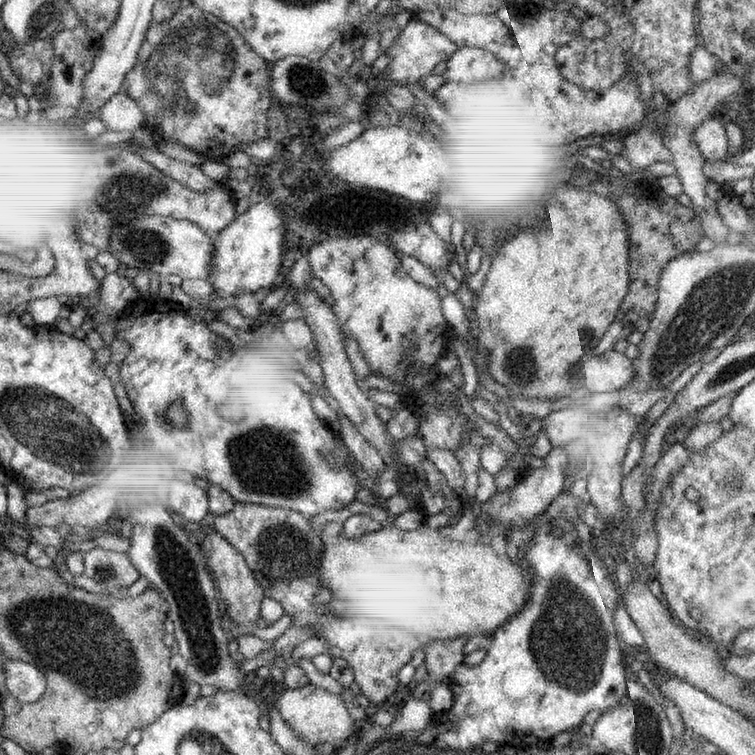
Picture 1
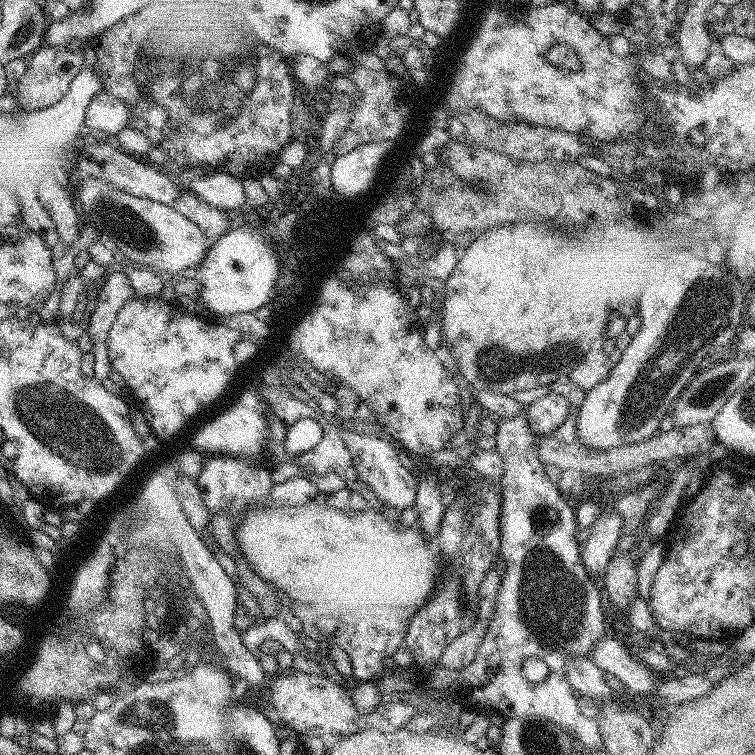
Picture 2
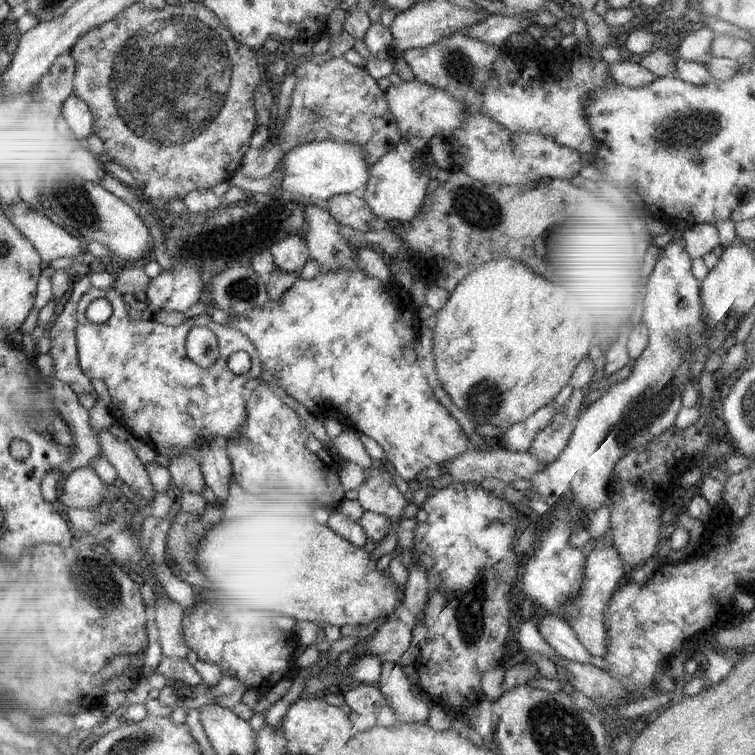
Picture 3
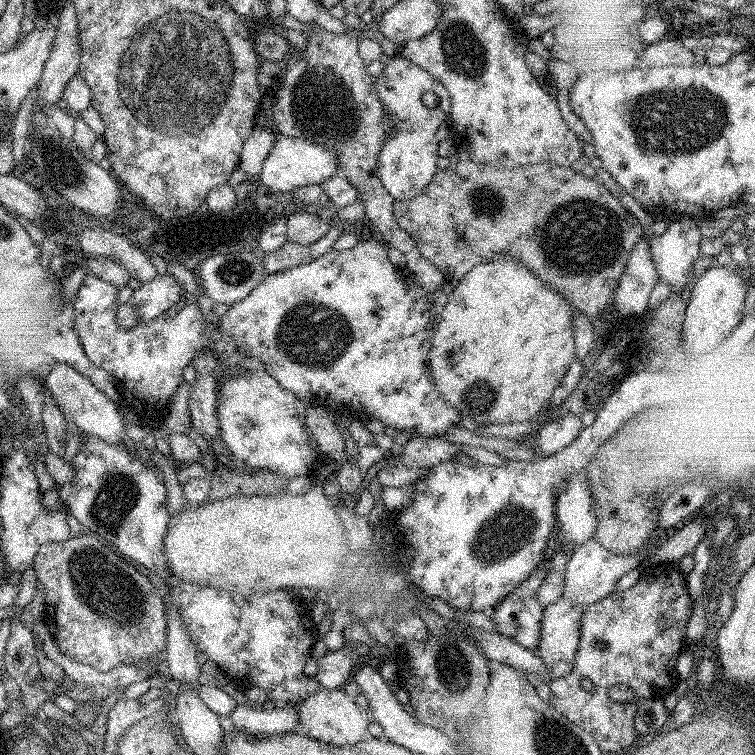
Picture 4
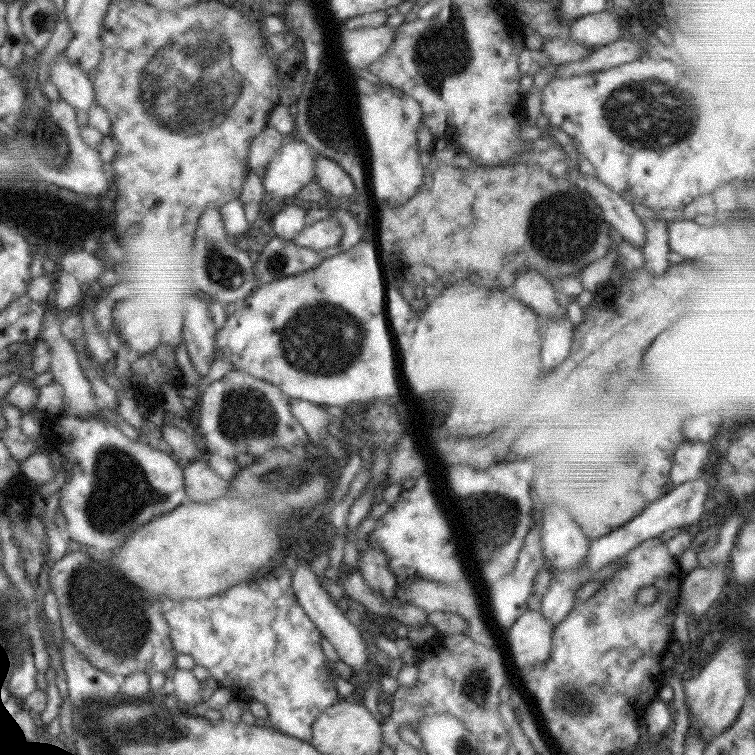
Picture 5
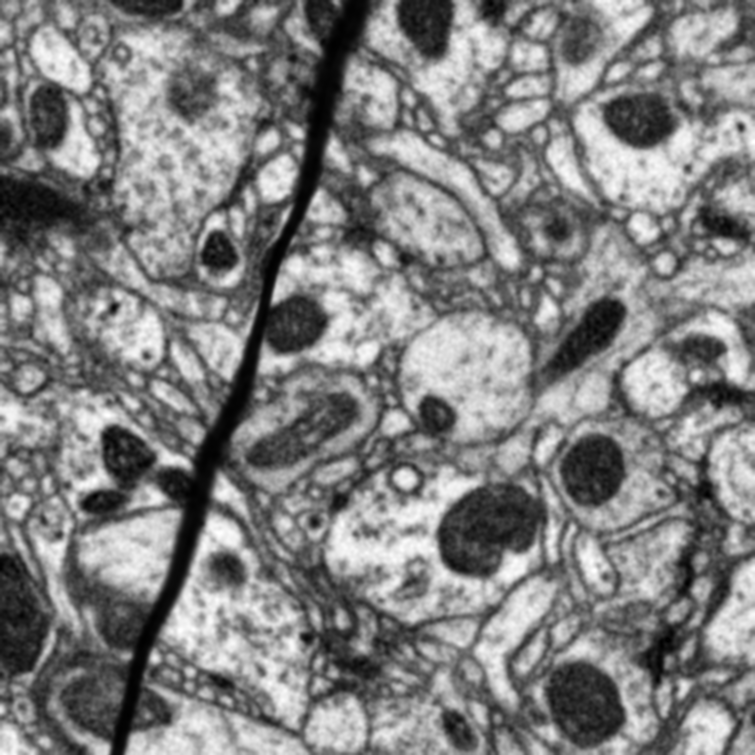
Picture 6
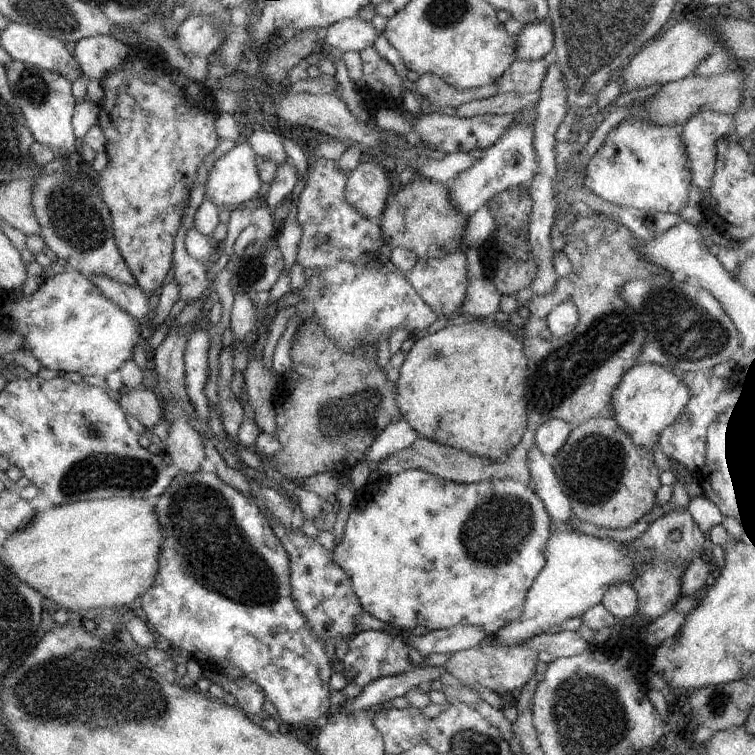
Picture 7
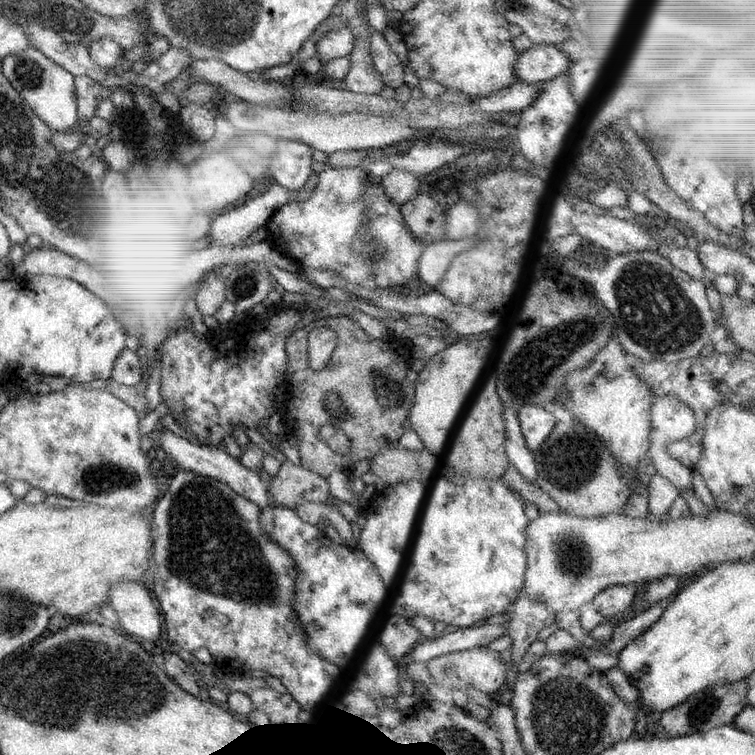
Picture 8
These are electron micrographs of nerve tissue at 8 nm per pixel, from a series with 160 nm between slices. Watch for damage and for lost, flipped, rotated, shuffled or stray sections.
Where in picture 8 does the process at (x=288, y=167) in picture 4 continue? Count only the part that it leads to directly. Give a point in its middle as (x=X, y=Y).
(x=215, y=181)

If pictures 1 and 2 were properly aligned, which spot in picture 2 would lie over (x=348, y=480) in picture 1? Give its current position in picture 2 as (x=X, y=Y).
(x=330, y=454)

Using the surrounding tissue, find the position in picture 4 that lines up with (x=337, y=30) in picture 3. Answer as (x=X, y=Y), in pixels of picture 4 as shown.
(x=347, y=18)

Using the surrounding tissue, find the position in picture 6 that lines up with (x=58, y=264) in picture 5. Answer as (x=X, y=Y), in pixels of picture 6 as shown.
(x=66, y=262)

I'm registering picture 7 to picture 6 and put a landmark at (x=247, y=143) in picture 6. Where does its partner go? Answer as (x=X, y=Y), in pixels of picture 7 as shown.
(x=224, y=136)

